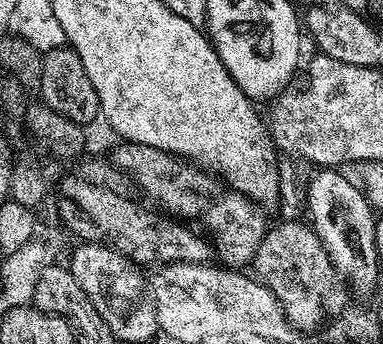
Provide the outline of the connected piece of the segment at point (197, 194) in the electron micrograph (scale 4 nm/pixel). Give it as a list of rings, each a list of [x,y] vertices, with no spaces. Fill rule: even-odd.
[[[126,141],[116,142],[116,147],[111,151],[110,166],[122,174],[131,182],[136,183],[155,204],[164,212],[180,217],[182,220],[202,216],[203,212],[212,201],[215,200],[217,188],[216,176],[212,172],[203,170],[197,163],[191,163],[179,156],[153,149],[153,145],[144,143],[129,143]],[[163,206],[163,207],[162,207]]]

